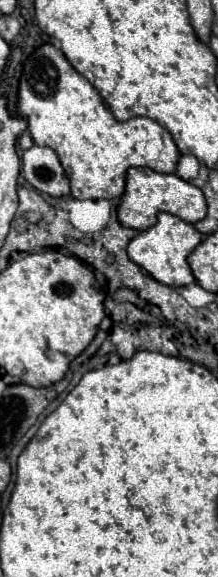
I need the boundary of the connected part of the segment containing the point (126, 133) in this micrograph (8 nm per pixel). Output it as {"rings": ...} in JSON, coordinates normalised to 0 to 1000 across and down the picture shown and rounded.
{"rings":[[[234,75],[170,81],[87,133],[78,199],[124,210],[161,251],[234,255],[326,314],[344,345],[546,345],[592,289],[683,289],[729,300],[803,300],[821,258],[784,231],[683,203],[537,210],[436,151],[353,127],[280,85]]]}

